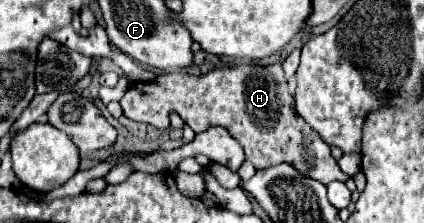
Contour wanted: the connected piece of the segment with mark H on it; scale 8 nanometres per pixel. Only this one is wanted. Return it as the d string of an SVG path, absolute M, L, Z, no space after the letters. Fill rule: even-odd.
M280 62L270 66L224 66L202 76L194 76L184 70L168 70L154 82L130 84L120 100L120 106L126 118L152 124L158 130L166 130L170 126L172 112L176 112L196 134L212 126L222 126L242 144L246 160L250 160L256 168L268 168L286 162L300 174L322 184L346 180L344 172L330 156L328 144L296 112L294 96L288 92Z

